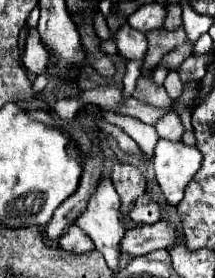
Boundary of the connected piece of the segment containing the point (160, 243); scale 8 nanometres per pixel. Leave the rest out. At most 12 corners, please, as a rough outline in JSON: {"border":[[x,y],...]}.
{"border":[[162,219],[136,227],[122,239],[122,253],[148,255],[168,249],[178,231]]}

